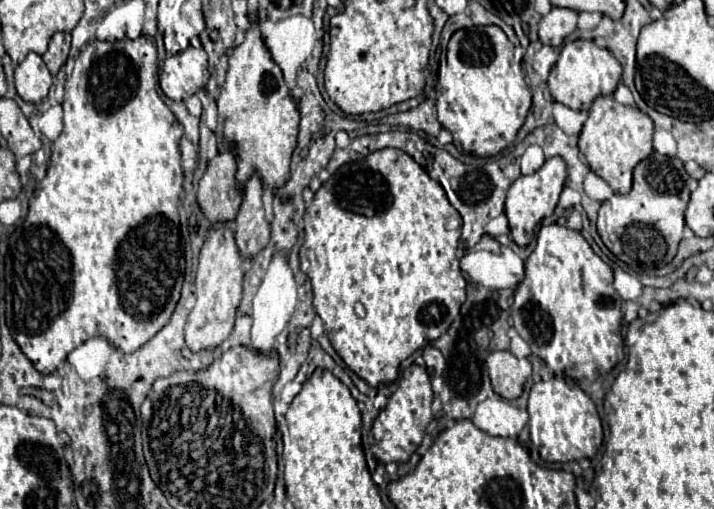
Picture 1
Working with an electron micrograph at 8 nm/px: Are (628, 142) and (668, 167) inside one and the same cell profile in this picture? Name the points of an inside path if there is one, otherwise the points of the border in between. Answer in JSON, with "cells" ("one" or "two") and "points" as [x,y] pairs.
{"cells":"two","points":[[614,193],[628,194],[631,191],[632,175],[635,166],[641,160],[648,158],[654,151]]}

